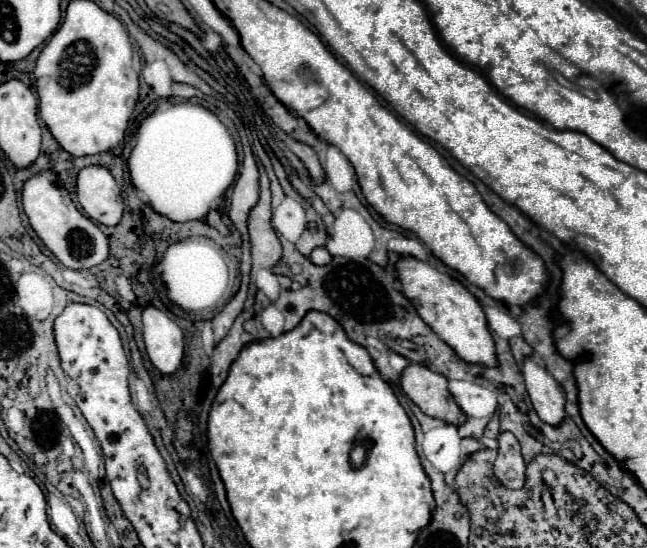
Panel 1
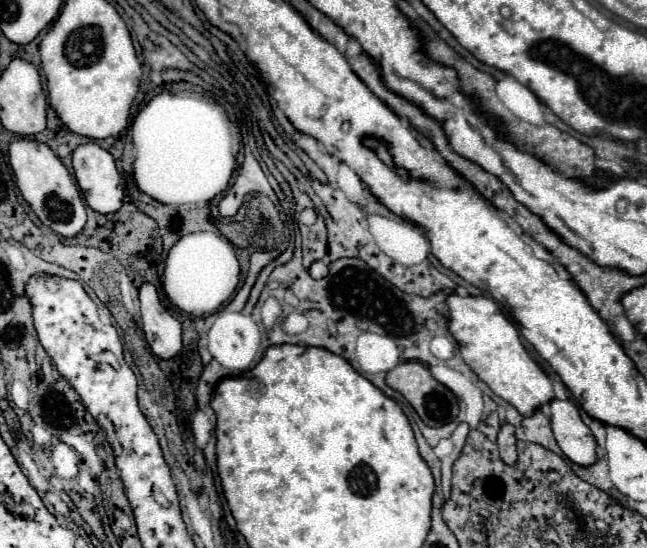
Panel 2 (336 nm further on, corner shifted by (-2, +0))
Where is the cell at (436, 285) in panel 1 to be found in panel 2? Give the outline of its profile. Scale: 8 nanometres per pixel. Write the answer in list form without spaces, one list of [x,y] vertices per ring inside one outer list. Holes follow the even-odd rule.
[[[449,294],[445,300],[449,310],[449,332],[457,340],[459,354],[465,364],[503,400],[513,404],[523,416],[529,416],[541,404],[553,400],[553,386],[545,372],[531,360],[519,340],[519,332],[499,306],[487,296]]]

